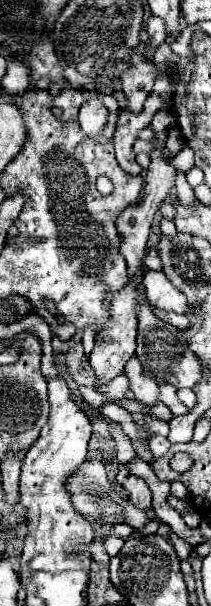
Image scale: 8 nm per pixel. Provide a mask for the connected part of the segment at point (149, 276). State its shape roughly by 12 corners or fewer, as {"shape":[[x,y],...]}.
{"shape":[[162,271],[144,274],[144,290],[152,306],[186,312],[186,296]]}

